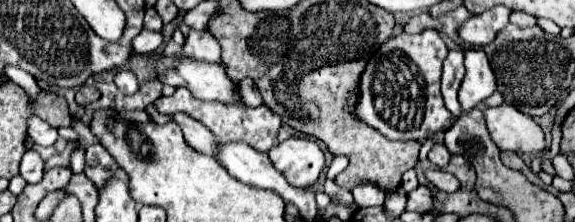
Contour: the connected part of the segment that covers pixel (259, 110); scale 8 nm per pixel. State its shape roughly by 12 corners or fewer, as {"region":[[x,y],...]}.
{"region":[[187,88],[155,102],[161,114],[185,112],[219,142],[269,152],[279,116],[261,104],[199,102]]}

